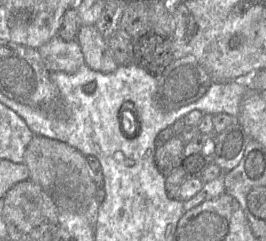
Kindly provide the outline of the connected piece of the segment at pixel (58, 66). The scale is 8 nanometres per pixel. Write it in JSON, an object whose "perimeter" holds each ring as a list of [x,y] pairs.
{"perimeter":[[[56,35],[37,50],[50,72],[75,73],[85,64],[84,55],[76,39],[65,41]]]}

